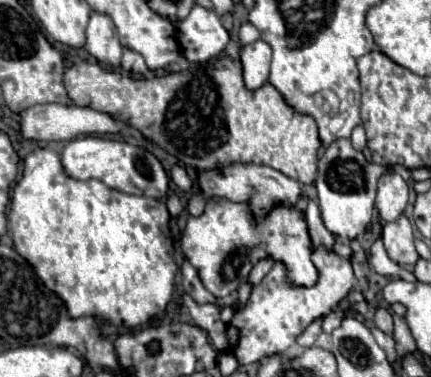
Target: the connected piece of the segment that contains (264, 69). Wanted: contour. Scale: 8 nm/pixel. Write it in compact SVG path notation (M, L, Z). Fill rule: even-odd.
M256 41L242 47L240 61L242 61L242 77L246 89L258 89L266 83L270 75L270 59L272 59L272 49L264 41Z

